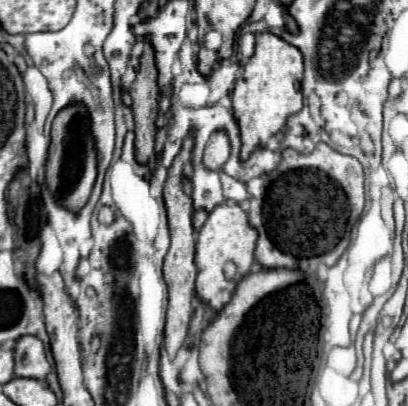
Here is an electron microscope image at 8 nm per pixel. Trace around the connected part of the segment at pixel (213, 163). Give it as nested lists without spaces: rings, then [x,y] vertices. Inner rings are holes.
[[[215,132],[211,134],[207,146],[205,146],[205,154],[203,154],[203,164],[209,168],[209,170],[219,170],[227,158],[229,158],[229,138],[225,132]]]

